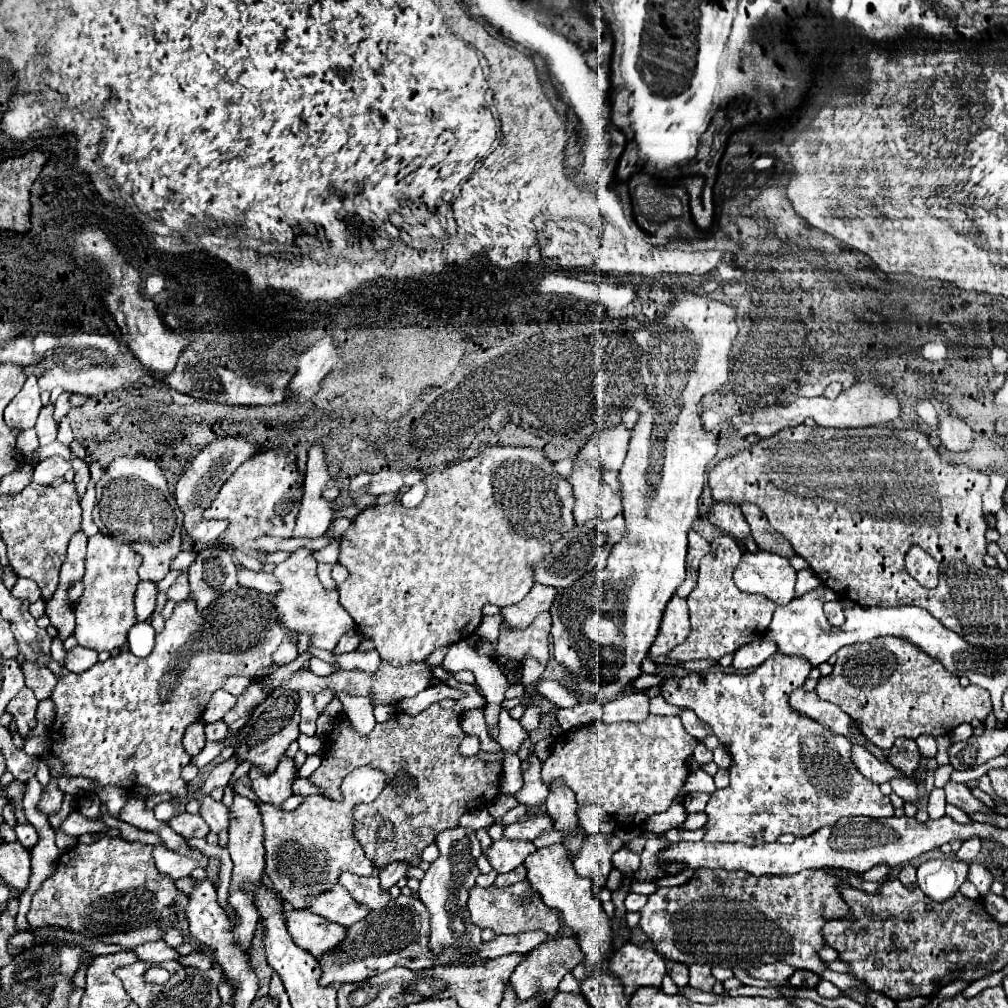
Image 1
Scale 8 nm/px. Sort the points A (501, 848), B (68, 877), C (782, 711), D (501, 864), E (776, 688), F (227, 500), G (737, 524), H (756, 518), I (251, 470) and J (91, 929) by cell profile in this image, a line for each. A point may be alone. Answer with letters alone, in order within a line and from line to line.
A D
B J
C E
F I
G
H

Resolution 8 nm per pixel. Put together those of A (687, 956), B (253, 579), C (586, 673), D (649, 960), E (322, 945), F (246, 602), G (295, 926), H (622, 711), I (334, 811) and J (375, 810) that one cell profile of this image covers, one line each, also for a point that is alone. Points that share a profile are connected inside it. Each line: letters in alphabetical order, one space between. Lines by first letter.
A
B
C
D
E G
F
H
I
J

